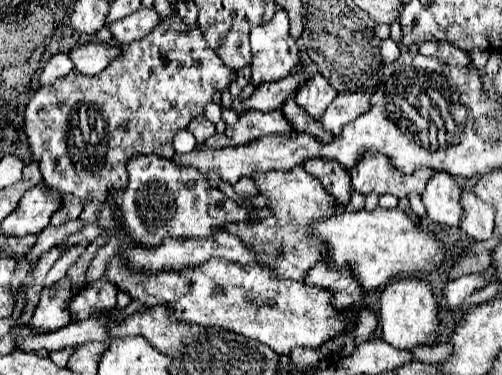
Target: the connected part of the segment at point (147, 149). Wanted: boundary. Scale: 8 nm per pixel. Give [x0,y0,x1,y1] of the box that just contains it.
[25,16,235,248]

